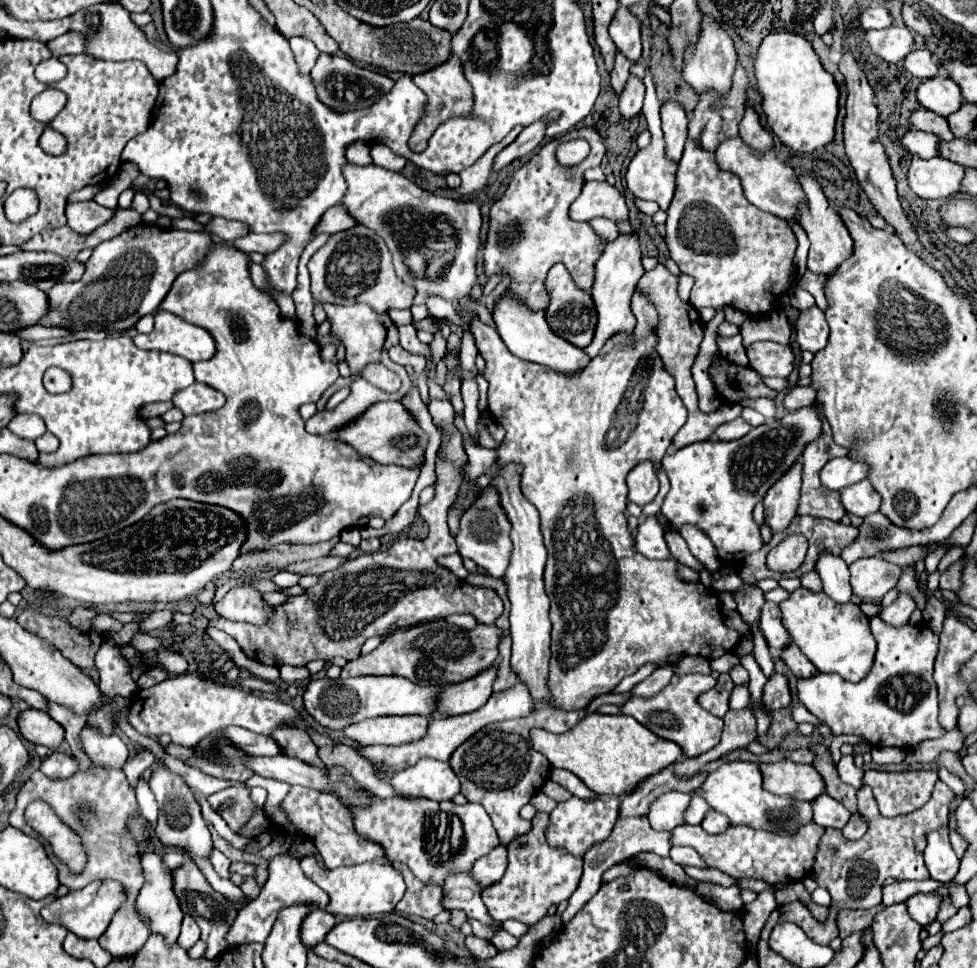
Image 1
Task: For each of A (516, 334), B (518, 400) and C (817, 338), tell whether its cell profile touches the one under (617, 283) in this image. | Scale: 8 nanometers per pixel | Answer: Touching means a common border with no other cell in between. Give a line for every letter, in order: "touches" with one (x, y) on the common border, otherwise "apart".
A: touches (585, 353)
B: touches (622, 333)
C: apart

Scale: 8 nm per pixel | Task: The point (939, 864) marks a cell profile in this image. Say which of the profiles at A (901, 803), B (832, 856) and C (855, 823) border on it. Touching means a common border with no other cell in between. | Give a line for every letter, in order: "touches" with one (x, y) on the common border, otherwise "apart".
A: apart
B: touches (926, 847)
C: apart

